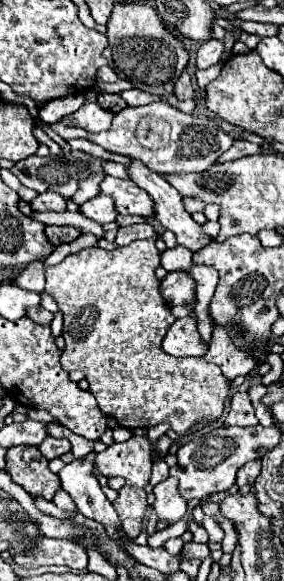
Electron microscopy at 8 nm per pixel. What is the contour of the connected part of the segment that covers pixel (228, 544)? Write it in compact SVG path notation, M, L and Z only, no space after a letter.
M217 519L216 521L224 531L224 539L221 542L223 553L232 553L238 542L237 533L235 532L232 523L227 519Z

